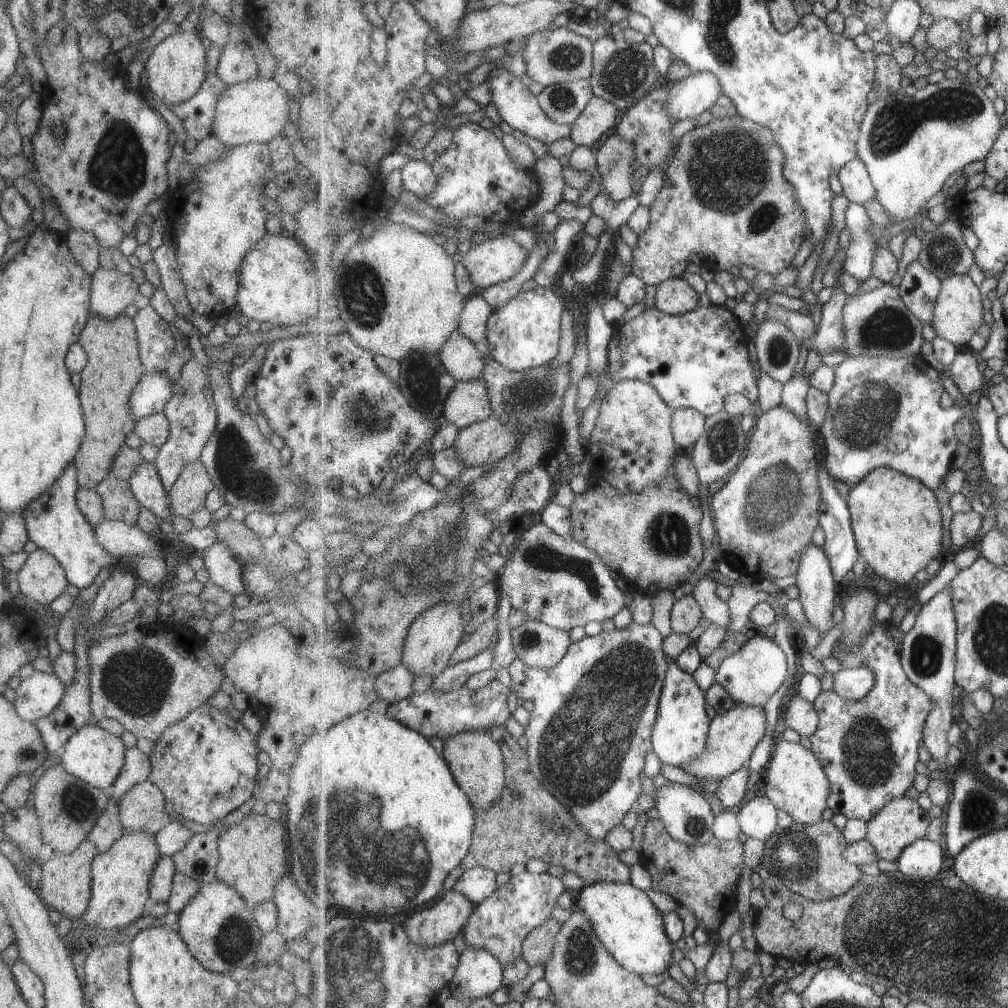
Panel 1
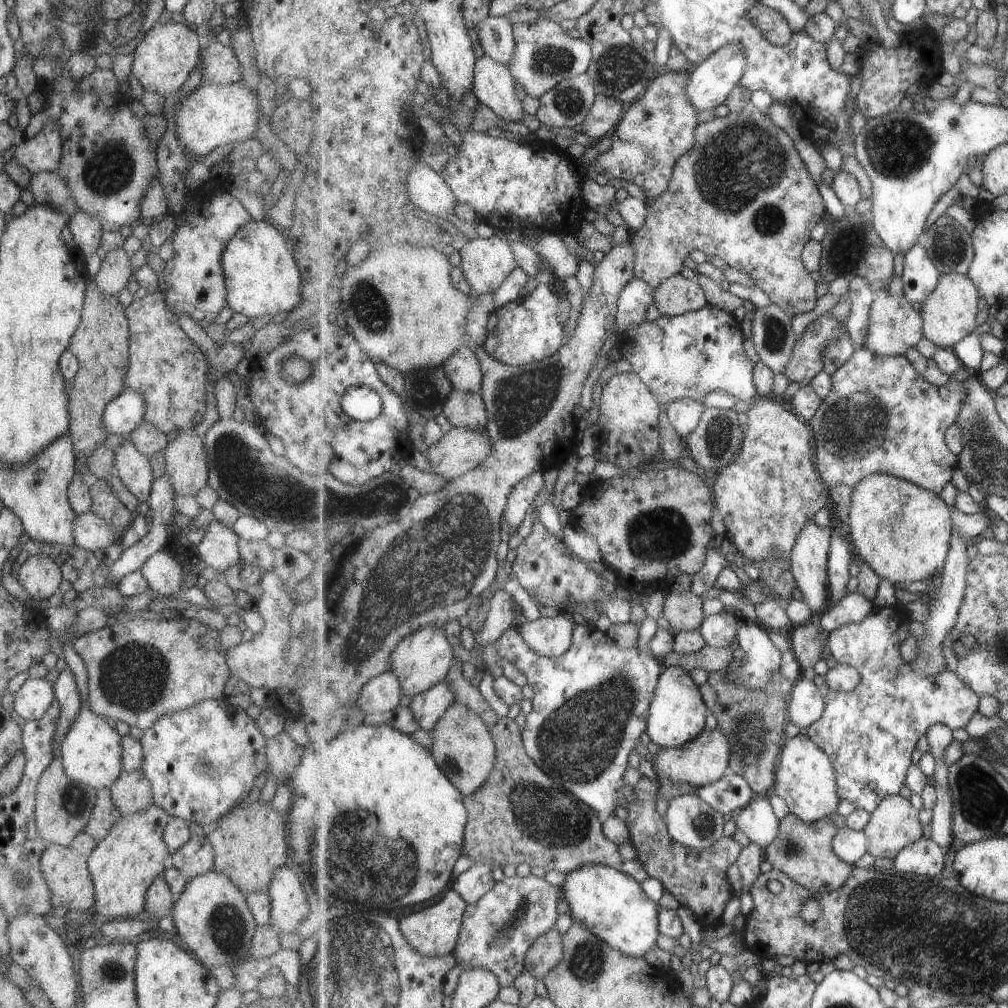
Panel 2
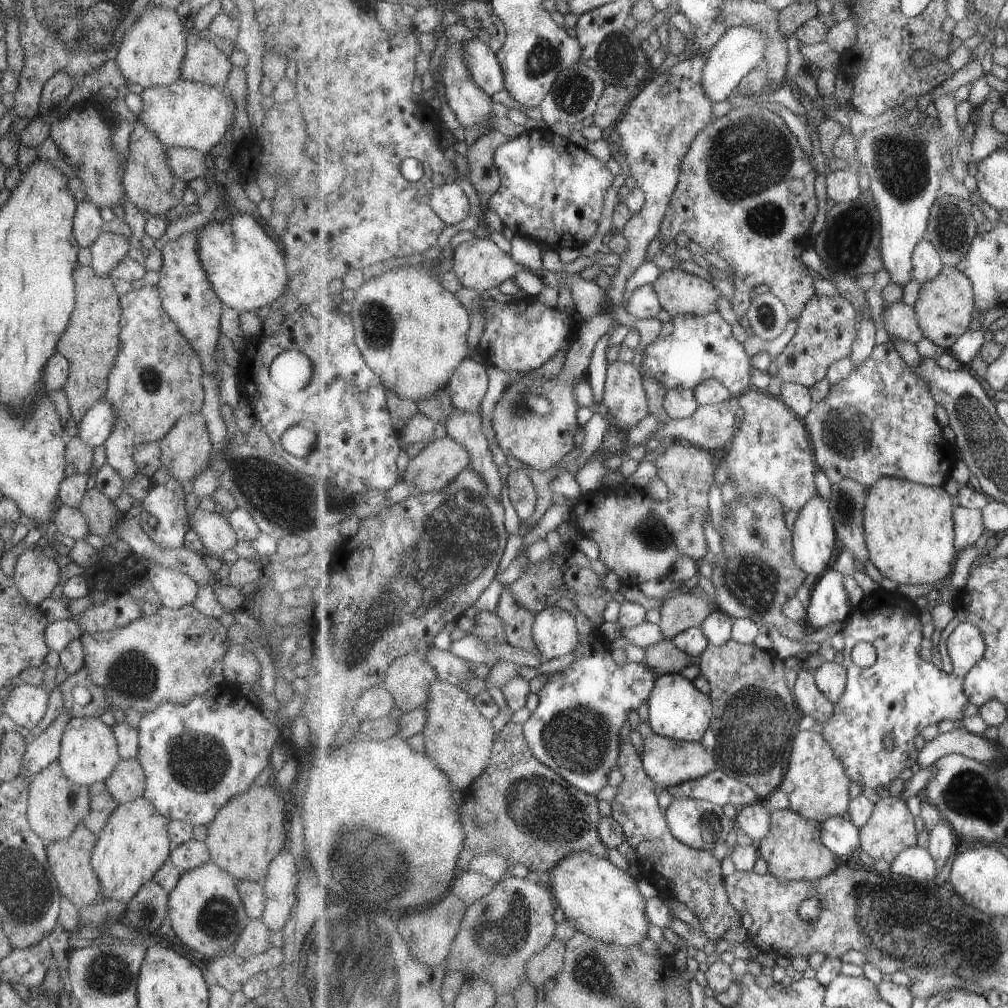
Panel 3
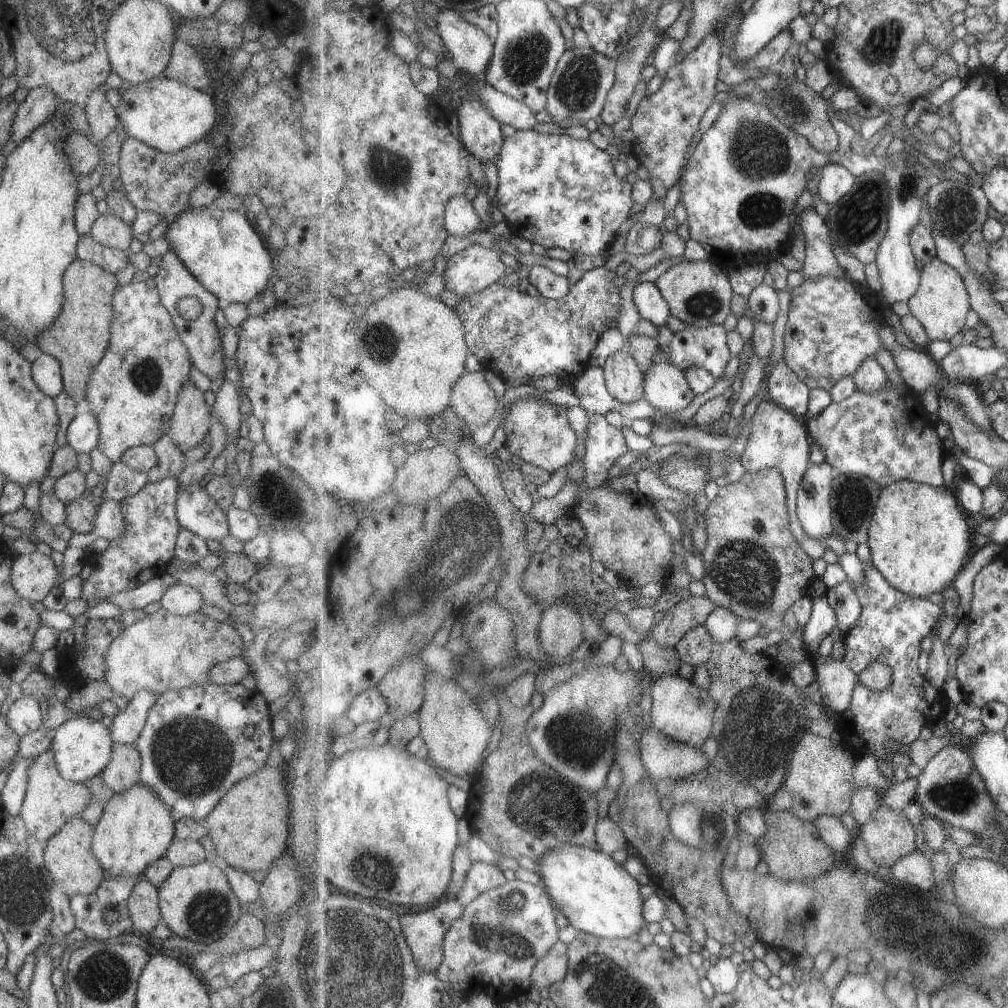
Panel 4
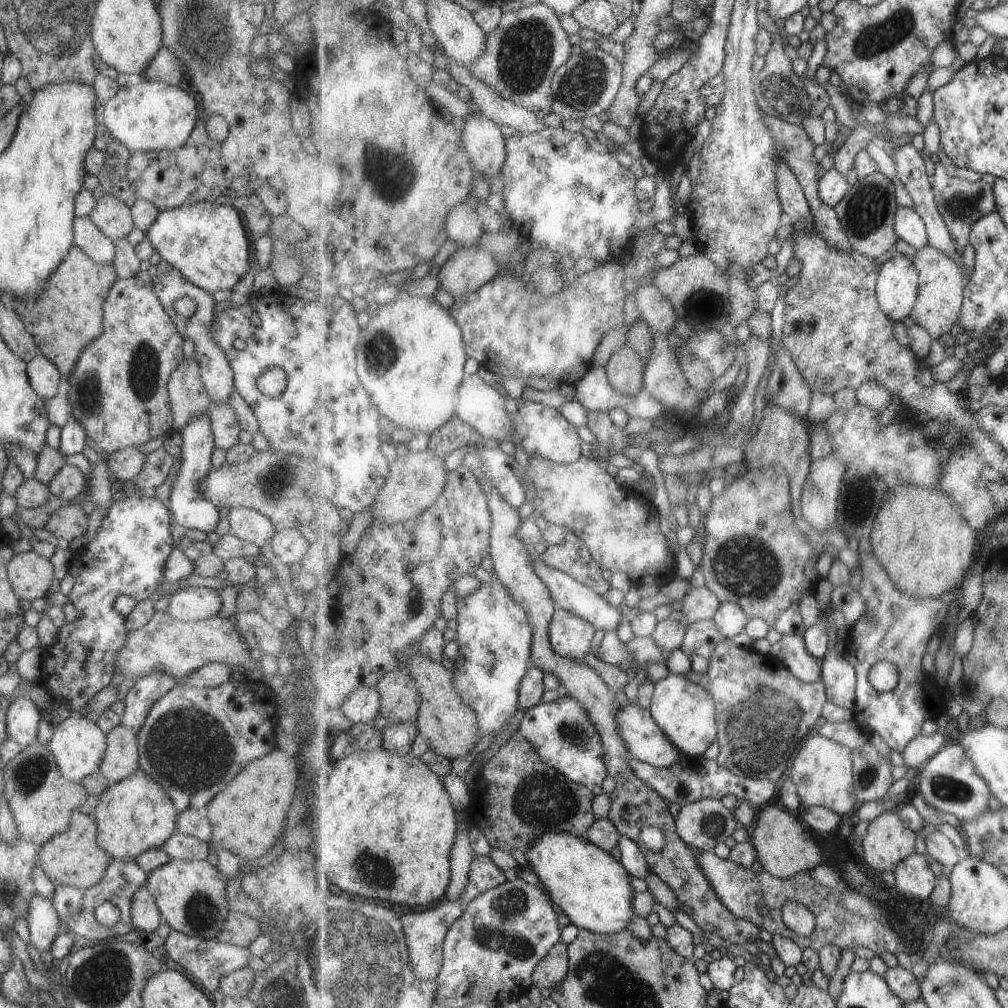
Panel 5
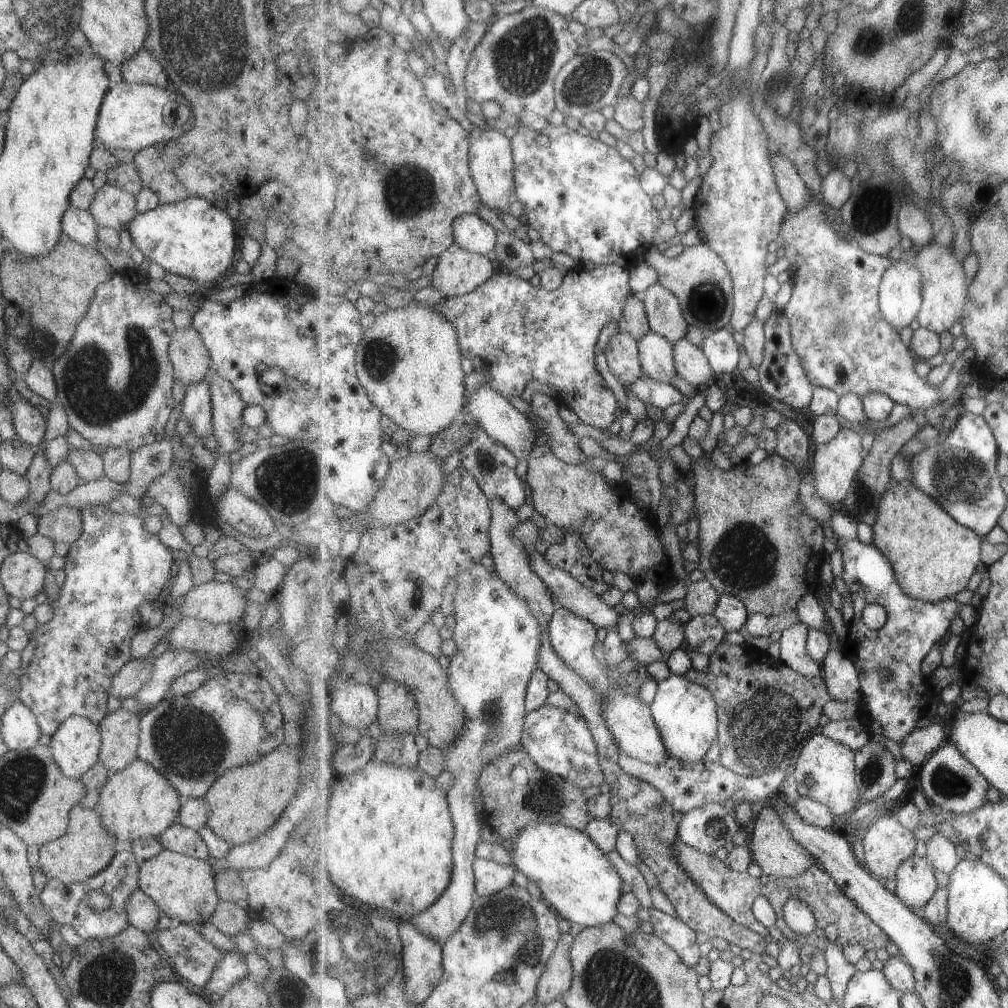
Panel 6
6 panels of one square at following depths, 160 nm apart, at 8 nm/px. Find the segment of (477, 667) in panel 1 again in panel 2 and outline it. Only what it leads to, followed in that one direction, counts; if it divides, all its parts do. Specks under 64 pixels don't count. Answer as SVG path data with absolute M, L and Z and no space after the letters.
M444 680L415 697L409 708L418 720L420 728L432 732L453 701L457 701L456 691L448 680Z

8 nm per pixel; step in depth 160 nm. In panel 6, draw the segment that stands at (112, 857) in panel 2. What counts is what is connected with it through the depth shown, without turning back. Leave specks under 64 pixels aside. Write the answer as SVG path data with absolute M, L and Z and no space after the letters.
M136 758L123 770L109 776L99 792L94 810L113 840L133 842L137 838L156 838L176 823L180 802L179 794L161 772Z

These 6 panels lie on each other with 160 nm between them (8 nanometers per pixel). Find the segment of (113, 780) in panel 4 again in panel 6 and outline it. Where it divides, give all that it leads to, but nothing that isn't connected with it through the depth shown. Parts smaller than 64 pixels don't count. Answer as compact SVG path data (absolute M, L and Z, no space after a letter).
M124 709L108 710L99 722L101 744L98 762L109 776L123 770L136 759L139 745L139 717Z

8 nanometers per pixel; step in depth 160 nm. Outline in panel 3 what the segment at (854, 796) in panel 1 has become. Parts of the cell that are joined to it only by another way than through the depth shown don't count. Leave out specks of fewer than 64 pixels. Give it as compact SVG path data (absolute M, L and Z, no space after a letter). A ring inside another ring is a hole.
M879 588L867 595L859 606L847 618L847 628L844 630L846 645L843 654L843 664L848 670L848 685L845 694L835 703L835 712L829 721L822 724L821 734L833 745L834 751L841 757L846 766L846 773L851 780L858 780L864 784L863 794L867 795L875 804L879 802L877 788L887 789L889 784L899 778L905 768L911 768L918 762L919 751L915 746L917 736L930 724L939 724L943 720L960 719L963 706L970 702L965 692L965 679L969 671L985 656L986 640L982 630L969 621L962 622L949 638L949 651L952 668L939 670L931 662L921 658L919 648L924 644L924 623L926 615L913 600L897 592ZM859 642L870 642L878 650L877 662L870 667L861 668L852 659L854 646ZM883 734L893 734L896 747L887 752L883 746Z

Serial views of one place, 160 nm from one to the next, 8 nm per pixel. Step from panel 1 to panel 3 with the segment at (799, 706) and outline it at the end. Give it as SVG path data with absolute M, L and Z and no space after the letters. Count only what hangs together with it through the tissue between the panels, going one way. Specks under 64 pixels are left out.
M802 668L797 674L794 693L801 705L801 714L809 715L822 724L830 720L835 712L835 703L831 702L818 687L816 676L810 668Z

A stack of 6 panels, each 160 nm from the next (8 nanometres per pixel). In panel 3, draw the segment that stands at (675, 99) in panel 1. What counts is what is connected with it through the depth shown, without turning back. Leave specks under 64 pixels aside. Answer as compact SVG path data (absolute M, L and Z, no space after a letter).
M745 25L731 27L721 40L706 54L707 64L704 68L702 85L708 97L715 103L733 96L736 88L764 58L764 52L768 46L768 38L763 31L758 31L755 27Z

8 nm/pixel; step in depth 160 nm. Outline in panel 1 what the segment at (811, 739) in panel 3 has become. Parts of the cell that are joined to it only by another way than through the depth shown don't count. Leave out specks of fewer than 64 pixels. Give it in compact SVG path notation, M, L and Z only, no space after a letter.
M784 739L777 740L764 783L767 796L779 810L787 811L801 825L815 825L821 820L832 793L832 782L821 759L811 748Z

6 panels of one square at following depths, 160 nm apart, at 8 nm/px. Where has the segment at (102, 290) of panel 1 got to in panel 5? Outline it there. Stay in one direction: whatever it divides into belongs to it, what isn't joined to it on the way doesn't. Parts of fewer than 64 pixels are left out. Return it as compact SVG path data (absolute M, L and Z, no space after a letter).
M102 195L96 200L88 217L112 242L125 239L134 228L130 208L116 196Z

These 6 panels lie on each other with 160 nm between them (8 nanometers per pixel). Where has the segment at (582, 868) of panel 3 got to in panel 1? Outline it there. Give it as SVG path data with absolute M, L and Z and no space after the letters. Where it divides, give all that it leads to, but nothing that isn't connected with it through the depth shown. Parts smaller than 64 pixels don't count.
M599 881L586 885L574 895L575 908L585 913L592 920L594 929L604 942L609 952L630 971L635 971L641 976L645 974L659 974L673 963L671 952L675 948L666 931L664 914L653 904L653 900L647 896L646 890L641 890L631 881L616 883L611 881Z

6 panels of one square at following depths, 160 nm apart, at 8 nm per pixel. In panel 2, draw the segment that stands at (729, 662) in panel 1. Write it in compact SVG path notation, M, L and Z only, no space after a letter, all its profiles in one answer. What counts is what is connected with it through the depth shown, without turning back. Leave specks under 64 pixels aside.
M742 621L738 628L737 642L746 652L744 665L739 669L727 668L728 681L762 689L781 666L781 653L773 646L769 630L757 623Z

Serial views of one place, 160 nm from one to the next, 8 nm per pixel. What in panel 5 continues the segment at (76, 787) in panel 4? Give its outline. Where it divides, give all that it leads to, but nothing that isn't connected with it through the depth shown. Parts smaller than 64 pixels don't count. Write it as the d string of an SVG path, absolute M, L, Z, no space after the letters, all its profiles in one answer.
M38 742L21 748L13 758L1 765L2 797L13 815L18 834L35 848L45 844L52 836L65 832L70 825L72 810L78 809L86 799L83 785L61 776L53 753Z

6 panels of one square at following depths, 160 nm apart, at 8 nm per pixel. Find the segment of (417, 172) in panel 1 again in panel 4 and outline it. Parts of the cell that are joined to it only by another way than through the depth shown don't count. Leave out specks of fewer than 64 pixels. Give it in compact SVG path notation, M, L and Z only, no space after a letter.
M464 196L452 199L445 218L446 229L451 235L469 236L481 232L481 217L473 208L473 203Z

